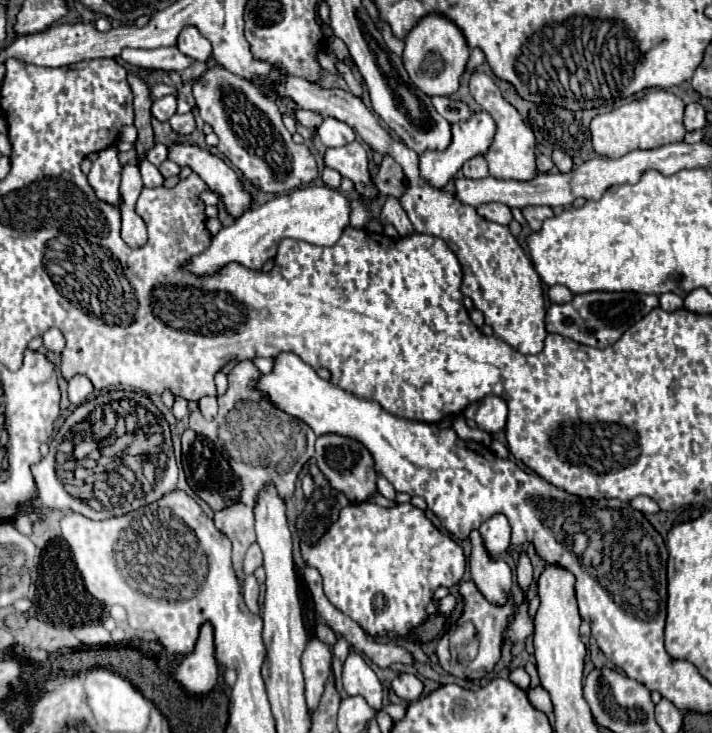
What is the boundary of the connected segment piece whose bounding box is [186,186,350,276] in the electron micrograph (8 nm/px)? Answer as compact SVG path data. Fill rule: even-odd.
M328 186L298 188L290 194L276 196L274 200L254 210L246 210L232 226L222 228L214 236L210 248L204 250L200 256L194 256L186 268L200 276L214 274L228 262L238 262L246 268L260 270L266 260L276 256L278 244L284 238L304 240L316 246L334 246L342 236L342 230L348 226L348 218L350 202L338 190L332 190Z

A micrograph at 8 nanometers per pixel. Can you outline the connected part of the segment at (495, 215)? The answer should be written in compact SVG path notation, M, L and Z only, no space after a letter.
M478 210L478 214L496 224L510 224L510 220L512 220L510 210Z

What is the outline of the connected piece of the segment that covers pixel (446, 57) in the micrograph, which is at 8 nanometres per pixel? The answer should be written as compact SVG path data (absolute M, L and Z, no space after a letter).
M436 12L422 16L418 24L406 34L404 44L404 66L410 74L410 80L426 96L450 96L458 90L460 76L466 70L470 48L462 30L450 18Z

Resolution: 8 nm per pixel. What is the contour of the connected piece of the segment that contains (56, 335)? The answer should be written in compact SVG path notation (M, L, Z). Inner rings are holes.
M50 328L44 336L42 336L42 344L48 352L54 352L54 354L60 354L64 350L64 336L60 330L56 328Z

